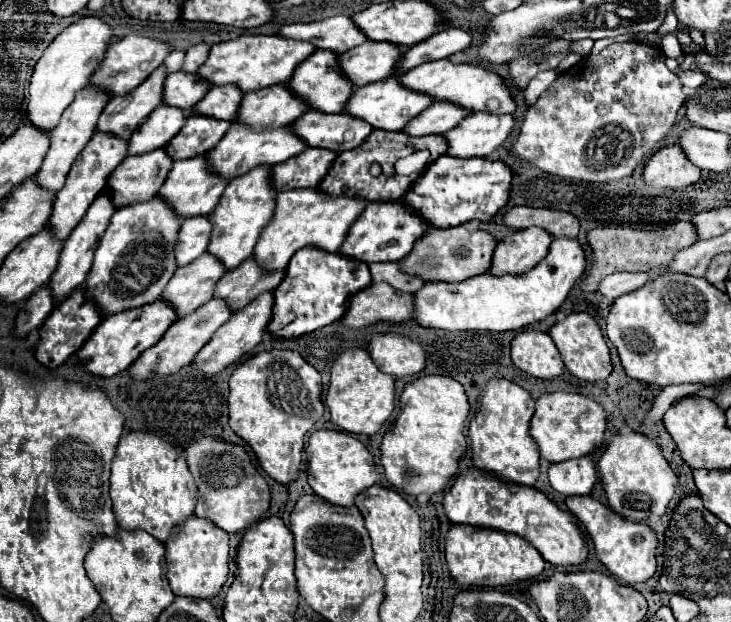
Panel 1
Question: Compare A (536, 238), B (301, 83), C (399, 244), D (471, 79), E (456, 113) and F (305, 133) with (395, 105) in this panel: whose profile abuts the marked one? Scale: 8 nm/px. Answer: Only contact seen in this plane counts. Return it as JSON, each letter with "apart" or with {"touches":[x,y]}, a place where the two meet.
{"A":"apart","B":{"touches":[347,98]},"C":"apart","D":{"touches":[414,90]},"E":{"touches":[416,115]},"F":{"touches":[359,118]}}

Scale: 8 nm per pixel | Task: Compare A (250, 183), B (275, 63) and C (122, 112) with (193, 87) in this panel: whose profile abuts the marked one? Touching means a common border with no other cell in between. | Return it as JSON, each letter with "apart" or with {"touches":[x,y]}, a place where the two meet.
{"A":"apart","B":{"touches":[203,78]},"C":{"touches":[162,88]}}

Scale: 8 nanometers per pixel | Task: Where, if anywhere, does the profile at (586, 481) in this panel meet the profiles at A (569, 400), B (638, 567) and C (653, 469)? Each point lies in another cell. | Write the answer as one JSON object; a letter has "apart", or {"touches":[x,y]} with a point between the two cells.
{"A":{"touches":[570,458]},"B":{"touches":[577,495]},"C":{"touches":[597,471]}}

